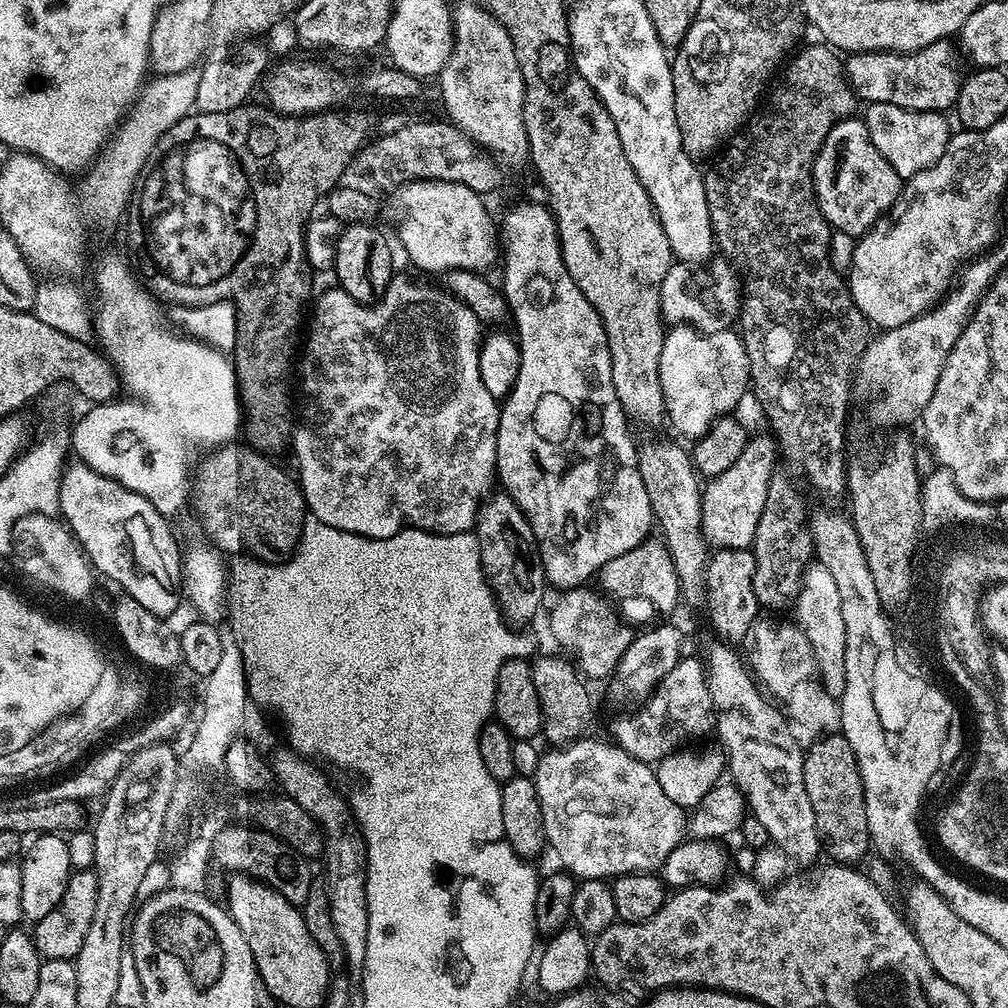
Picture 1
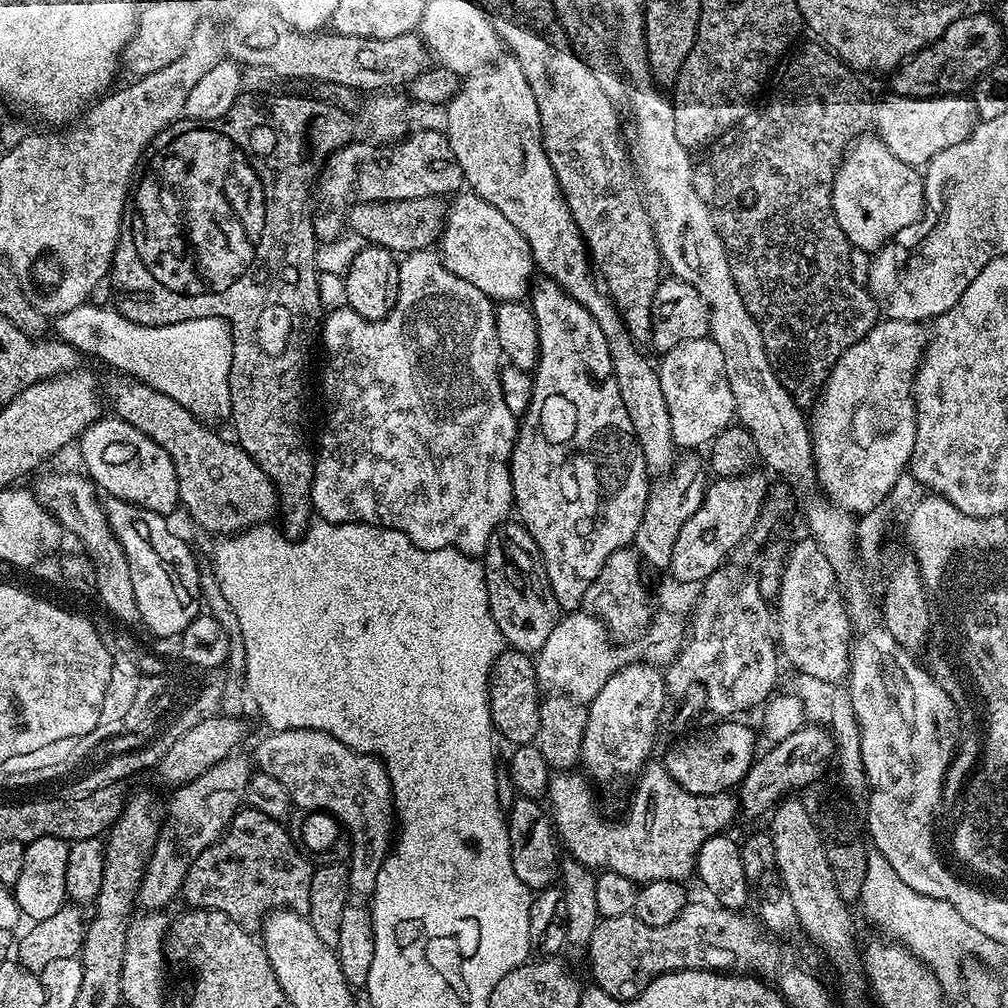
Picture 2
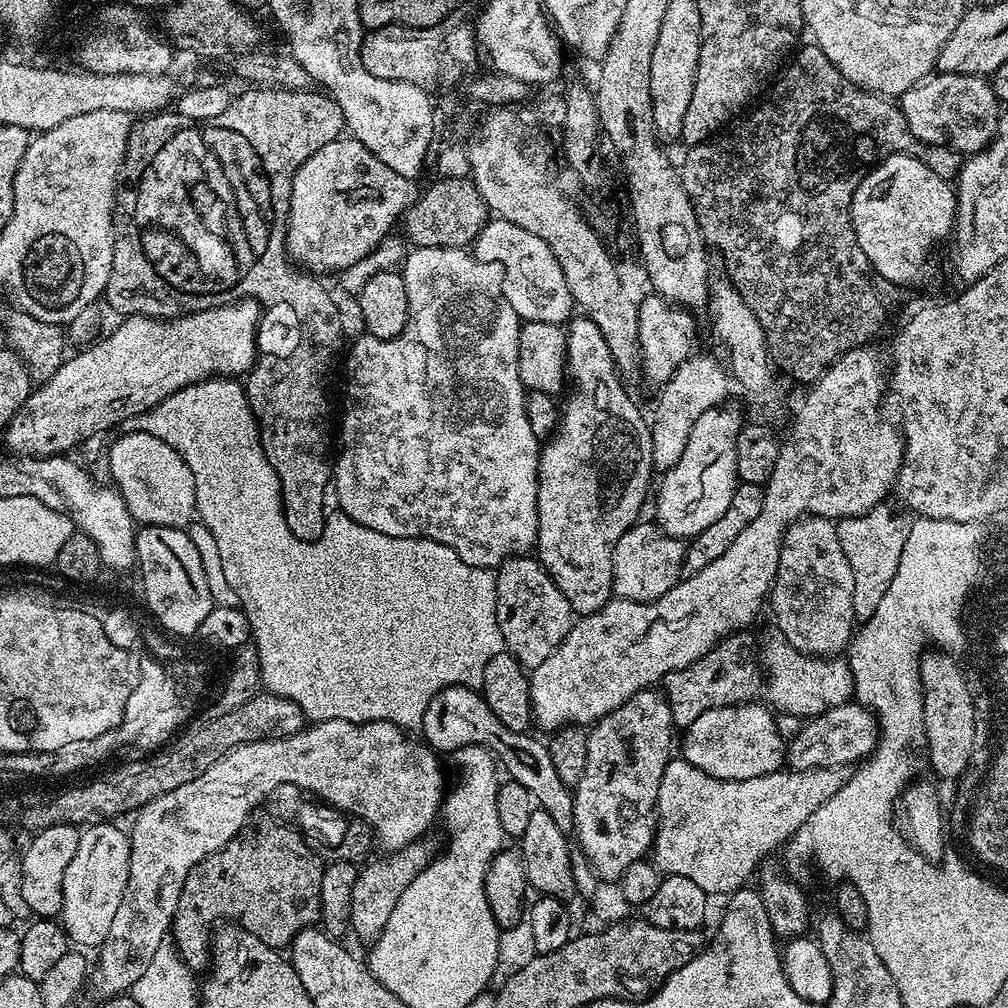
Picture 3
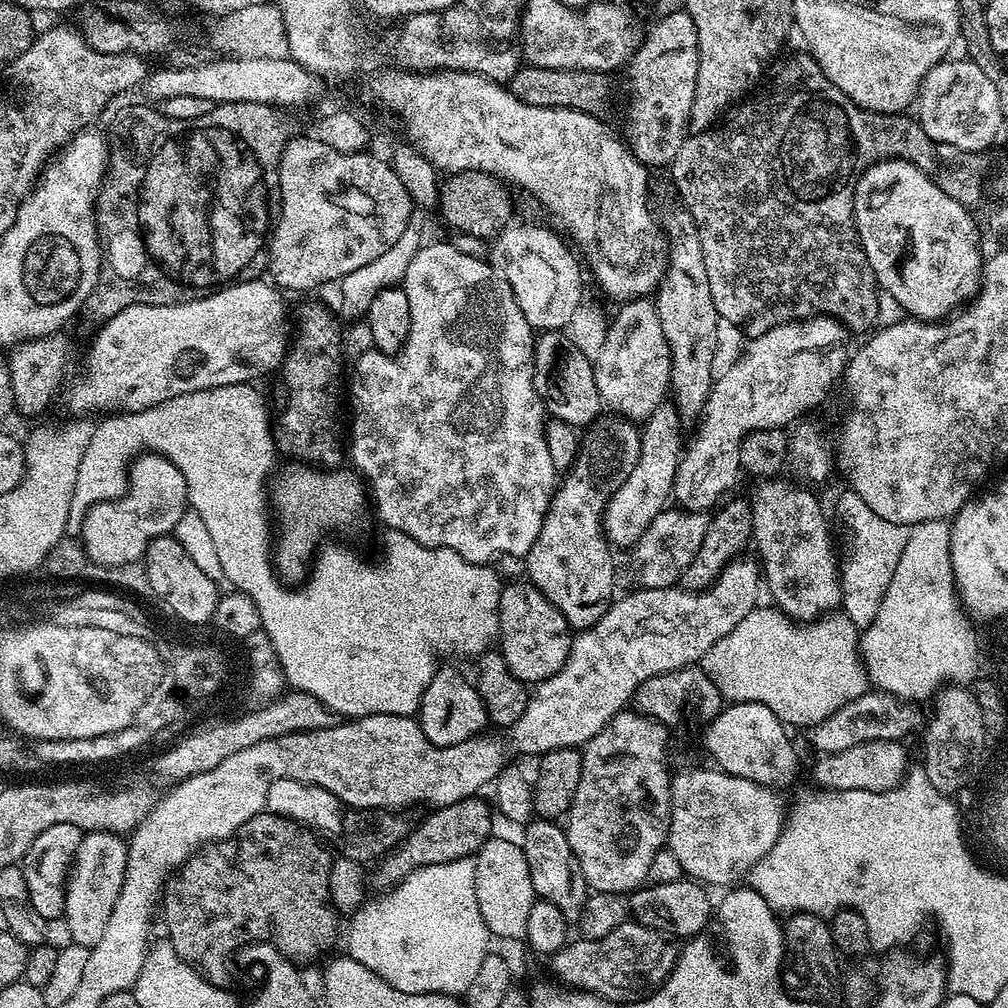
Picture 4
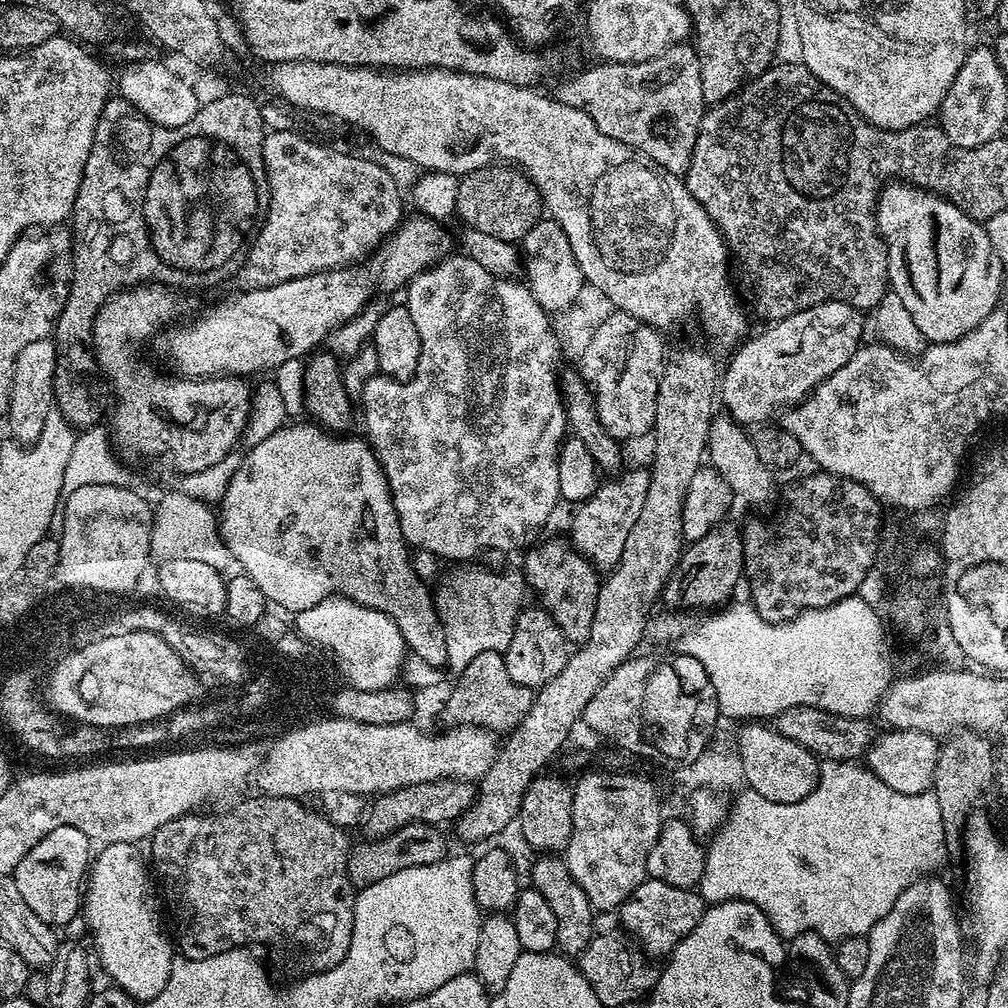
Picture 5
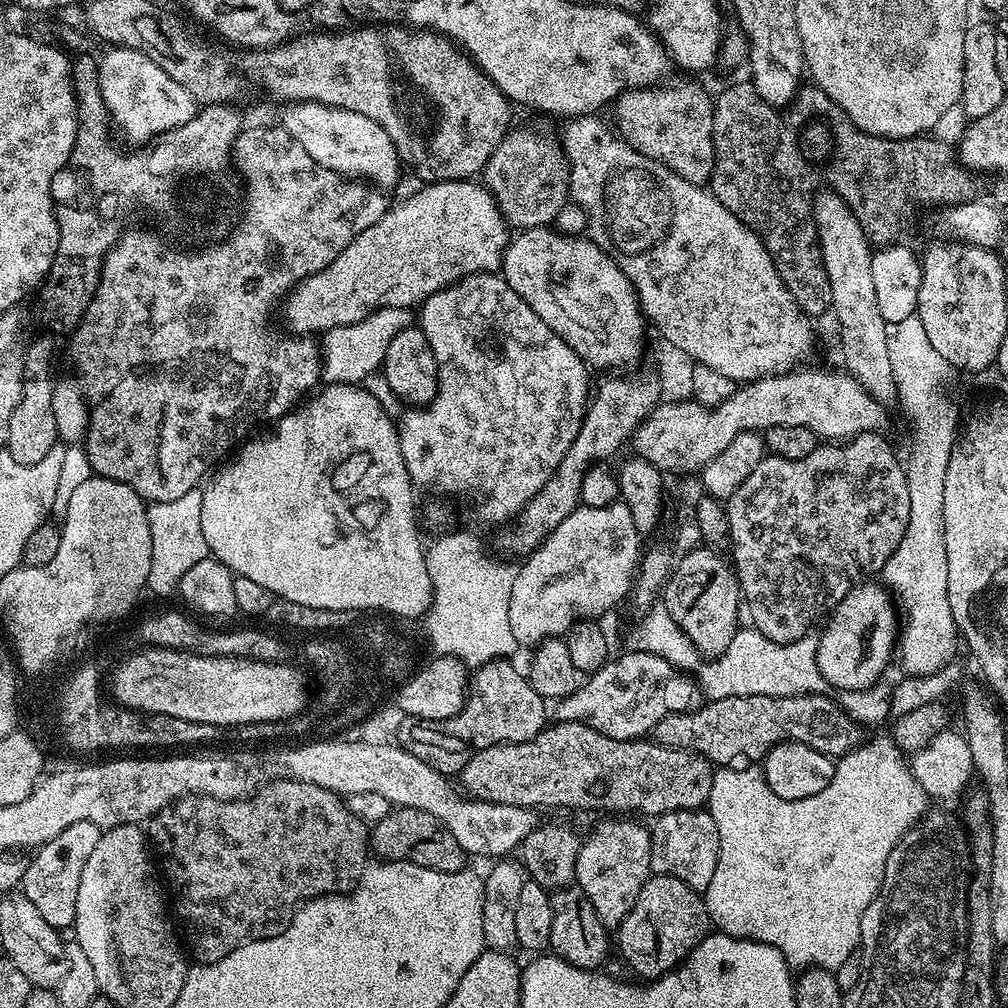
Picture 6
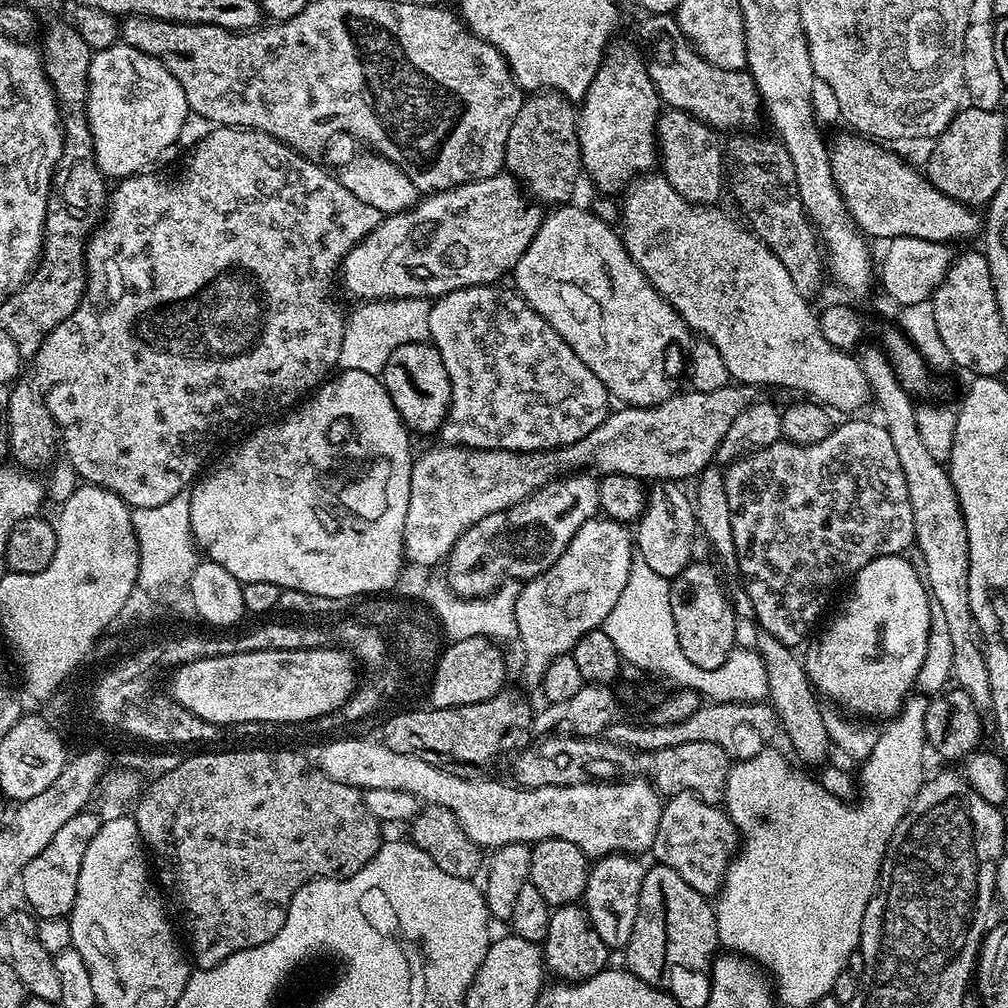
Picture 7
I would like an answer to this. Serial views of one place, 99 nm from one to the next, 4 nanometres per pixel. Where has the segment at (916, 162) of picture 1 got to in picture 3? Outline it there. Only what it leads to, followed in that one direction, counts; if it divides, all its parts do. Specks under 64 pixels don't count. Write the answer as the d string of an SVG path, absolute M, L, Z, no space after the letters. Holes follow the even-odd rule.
M961 72L929 74L899 97L898 107L921 144L944 144L961 154L971 154L981 152L996 134L998 101L991 83L982 76Z

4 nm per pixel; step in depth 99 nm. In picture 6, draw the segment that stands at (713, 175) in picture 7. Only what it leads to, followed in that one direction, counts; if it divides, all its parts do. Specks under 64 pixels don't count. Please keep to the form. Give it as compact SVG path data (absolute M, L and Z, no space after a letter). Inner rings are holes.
M684 84L681 88L664 87L629 87L615 97L619 135L647 160L654 161L659 167L669 168L673 176L680 176L690 184L707 185L712 179L714 164L713 101L692 84Z

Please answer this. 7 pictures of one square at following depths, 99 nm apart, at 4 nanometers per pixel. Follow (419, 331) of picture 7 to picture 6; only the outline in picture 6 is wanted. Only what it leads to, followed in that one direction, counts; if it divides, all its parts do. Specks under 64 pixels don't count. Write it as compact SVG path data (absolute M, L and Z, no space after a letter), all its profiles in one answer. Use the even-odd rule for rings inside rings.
M380 308L358 323L334 327L323 333L321 343L323 379L327 383L355 383L362 379L360 377L368 375L375 369L377 371L383 365L385 352L394 334L402 328L409 327L413 320L413 313L407 308Z

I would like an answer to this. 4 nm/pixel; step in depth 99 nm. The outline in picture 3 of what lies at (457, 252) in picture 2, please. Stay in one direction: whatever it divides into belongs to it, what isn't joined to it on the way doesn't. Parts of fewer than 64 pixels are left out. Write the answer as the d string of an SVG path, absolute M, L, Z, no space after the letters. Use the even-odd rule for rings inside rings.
M492 218L476 235L474 255L481 264L497 264L504 271L500 288L498 284L499 295L519 314L521 321L563 325L573 315L574 301L558 258L554 258L550 246L546 246L538 234L530 234L530 230L514 226L514 222Z

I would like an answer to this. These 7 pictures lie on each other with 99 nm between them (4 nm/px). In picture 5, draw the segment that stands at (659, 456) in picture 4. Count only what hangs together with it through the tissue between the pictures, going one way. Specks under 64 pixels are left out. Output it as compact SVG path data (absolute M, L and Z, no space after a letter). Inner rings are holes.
M644 471L627 474L609 479L612 480L609 484L608 481L601 483L595 495L575 509L570 543L580 555L591 560L600 570L611 570L619 563L622 550L626 547L626 538L630 538L630 530L634 530L638 514L642 514L649 473Z

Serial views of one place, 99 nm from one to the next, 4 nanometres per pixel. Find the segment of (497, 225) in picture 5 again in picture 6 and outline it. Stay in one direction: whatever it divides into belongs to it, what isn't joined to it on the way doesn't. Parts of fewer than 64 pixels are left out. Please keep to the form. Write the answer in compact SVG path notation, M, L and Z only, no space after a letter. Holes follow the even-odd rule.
M513 127L490 154L482 173L482 184L496 199L504 221L513 229L543 228L569 203L568 162L564 150L548 136L532 128Z

